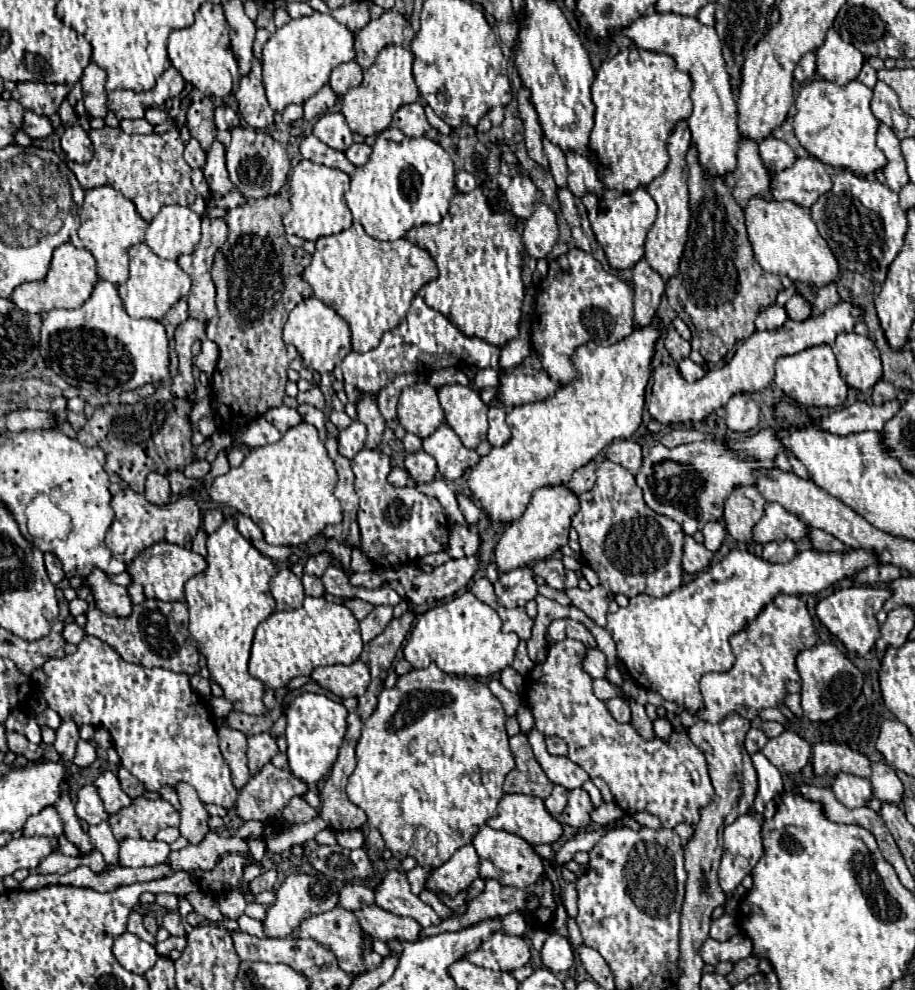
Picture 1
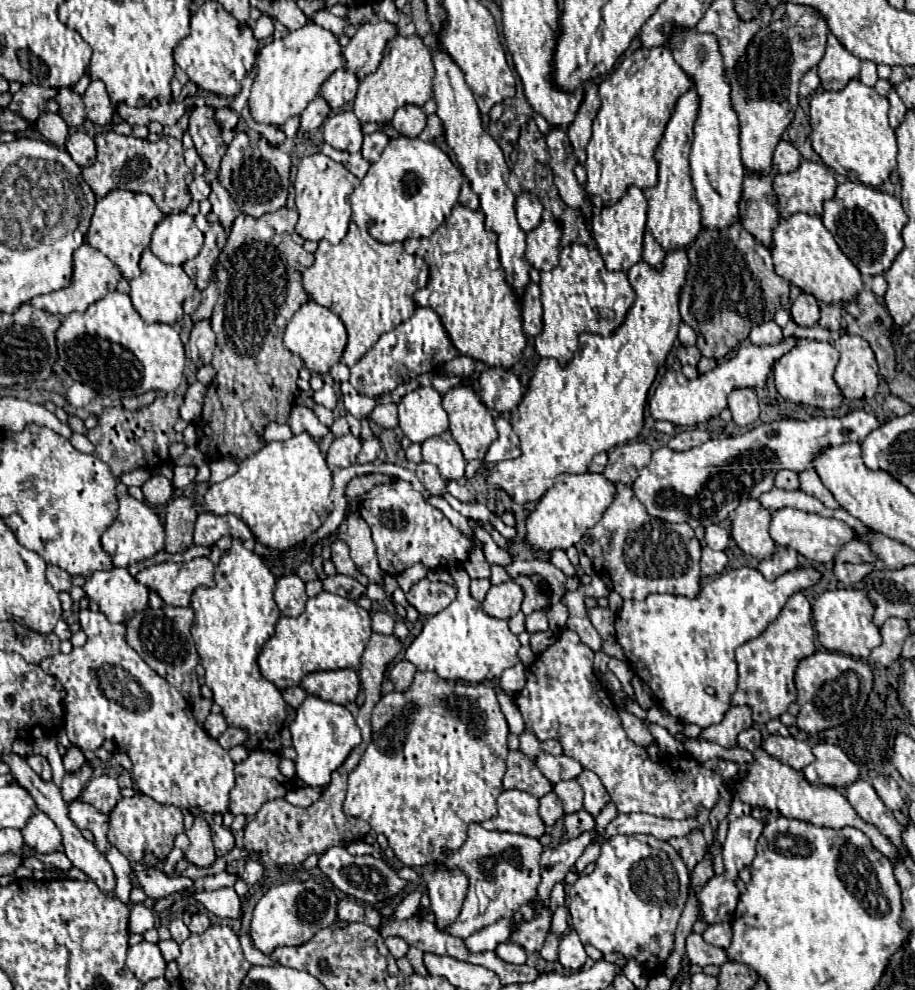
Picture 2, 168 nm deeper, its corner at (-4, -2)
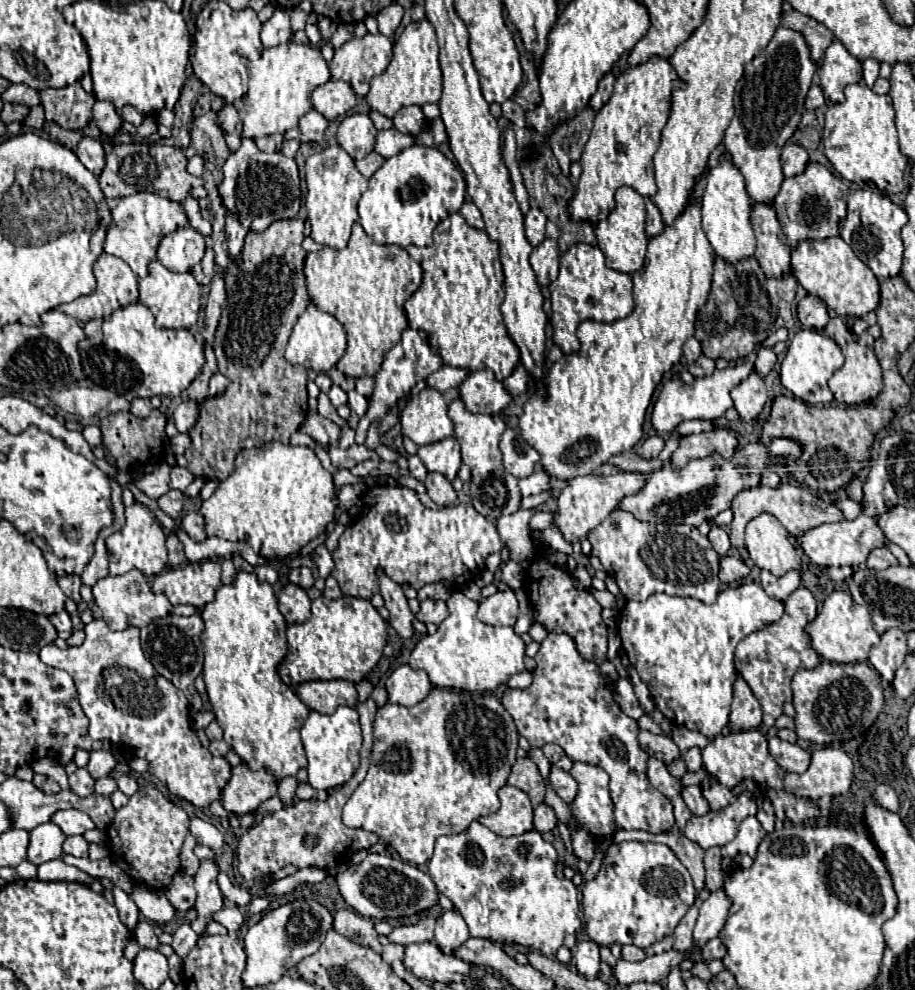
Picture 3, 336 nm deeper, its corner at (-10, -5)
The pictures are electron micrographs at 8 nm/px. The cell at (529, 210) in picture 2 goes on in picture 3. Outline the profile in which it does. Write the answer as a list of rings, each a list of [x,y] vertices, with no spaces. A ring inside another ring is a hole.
[[[530,208],[530,212],[524,216],[524,226],[526,226],[526,238],[530,240],[532,246],[538,246],[544,240],[544,226],[546,226],[546,216],[540,208]]]

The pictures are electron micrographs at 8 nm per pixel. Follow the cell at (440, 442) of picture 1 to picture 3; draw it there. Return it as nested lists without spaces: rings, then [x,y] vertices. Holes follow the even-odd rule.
[[[444,438],[434,444],[426,444],[418,450],[418,456],[426,464],[428,472],[442,472],[450,482],[456,478],[462,458],[460,458],[460,444],[456,438]]]

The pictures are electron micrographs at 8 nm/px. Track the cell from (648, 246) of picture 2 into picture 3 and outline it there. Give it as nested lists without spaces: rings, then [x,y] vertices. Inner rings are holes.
[[[650,198],[646,200],[646,212],[648,212],[646,214],[646,234],[648,234],[648,238],[656,238],[664,232],[664,224],[662,224],[658,208],[654,208]]]

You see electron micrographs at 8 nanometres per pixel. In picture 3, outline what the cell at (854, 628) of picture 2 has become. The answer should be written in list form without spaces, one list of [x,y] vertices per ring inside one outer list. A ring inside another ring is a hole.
[[[832,592],[824,604],[818,616],[808,624],[808,634],[812,640],[812,648],[828,662],[866,662],[870,648],[880,644],[880,636],[872,628],[872,616],[868,608],[858,606],[850,592]]]

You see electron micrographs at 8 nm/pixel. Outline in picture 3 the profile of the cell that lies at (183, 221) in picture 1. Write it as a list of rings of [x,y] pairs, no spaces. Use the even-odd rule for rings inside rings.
[[[182,226],[166,234],[158,246],[158,260],[172,272],[190,272],[204,256],[206,238],[190,228]]]

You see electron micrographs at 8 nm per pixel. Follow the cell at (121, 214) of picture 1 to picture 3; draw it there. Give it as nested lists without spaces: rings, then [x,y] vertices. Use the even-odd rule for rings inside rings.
[[[136,192],[132,196],[124,196],[110,212],[112,224],[106,230],[104,252],[122,258],[132,268],[132,272],[138,274],[138,278],[148,276],[148,264],[156,258],[156,250],[164,234],[172,232],[174,228],[188,226],[188,218],[180,204],[174,204],[172,200],[152,192]]]

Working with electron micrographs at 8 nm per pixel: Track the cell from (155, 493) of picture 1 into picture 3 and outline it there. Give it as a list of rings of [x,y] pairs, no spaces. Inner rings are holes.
[[[164,462],[160,466],[156,466],[150,474],[146,474],[144,478],[140,478],[138,482],[134,482],[148,498],[158,500],[160,496],[164,496],[170,490],[170,466]]]

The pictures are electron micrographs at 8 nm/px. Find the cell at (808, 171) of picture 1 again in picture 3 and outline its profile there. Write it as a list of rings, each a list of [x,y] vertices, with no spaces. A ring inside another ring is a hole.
[[[810,162],[806,170],[798,176],[784,178],[780,192],[774,198],[774,210],[778,214],[780,226],[786,234],[788,246],[794,248],[798,240],[808,238],[826,238],[838,234],[838,222],[846,216],[846,198],[844,184],[836,178],[826,166],[818,162]]]

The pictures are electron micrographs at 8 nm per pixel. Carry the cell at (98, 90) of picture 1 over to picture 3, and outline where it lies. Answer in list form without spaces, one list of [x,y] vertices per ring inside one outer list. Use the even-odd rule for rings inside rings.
[[[96,100],[92,108],[92,116],[96,126],[102,130],[102,134],[114,134],[122,124],[122,118],[116,114],[114,104],[108,100]]]

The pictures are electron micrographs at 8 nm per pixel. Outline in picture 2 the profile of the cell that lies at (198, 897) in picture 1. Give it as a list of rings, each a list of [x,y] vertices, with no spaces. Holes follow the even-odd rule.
[[[249,934],[239,936],[239,941],[243,950],[245,959],[251,965],[260,965],[260,966],[277,966],[277,962],[270,959],[270,957],[265,956],[260,953],[254,945],[252,945],[252,940],[250,939]]]

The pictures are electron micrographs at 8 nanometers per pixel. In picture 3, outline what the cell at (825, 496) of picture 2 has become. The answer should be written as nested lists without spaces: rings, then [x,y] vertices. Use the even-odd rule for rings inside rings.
[[[838,498],[836,506],[842,510],[846,520],[854,520],[860,514],[860,506],[854,500],[850,500],[850,498]]]

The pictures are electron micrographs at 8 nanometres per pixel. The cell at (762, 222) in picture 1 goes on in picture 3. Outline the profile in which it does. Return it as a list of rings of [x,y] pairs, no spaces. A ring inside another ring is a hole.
[[[830,236],[824,240],[800,240],[792,250],[790,266],[794,278],[804,286],[804,290],[824,300],[826,306],[838,316],[866,316],[878,306],[880,292],[876,276],[854,256],[852,248],[840,236]]]

